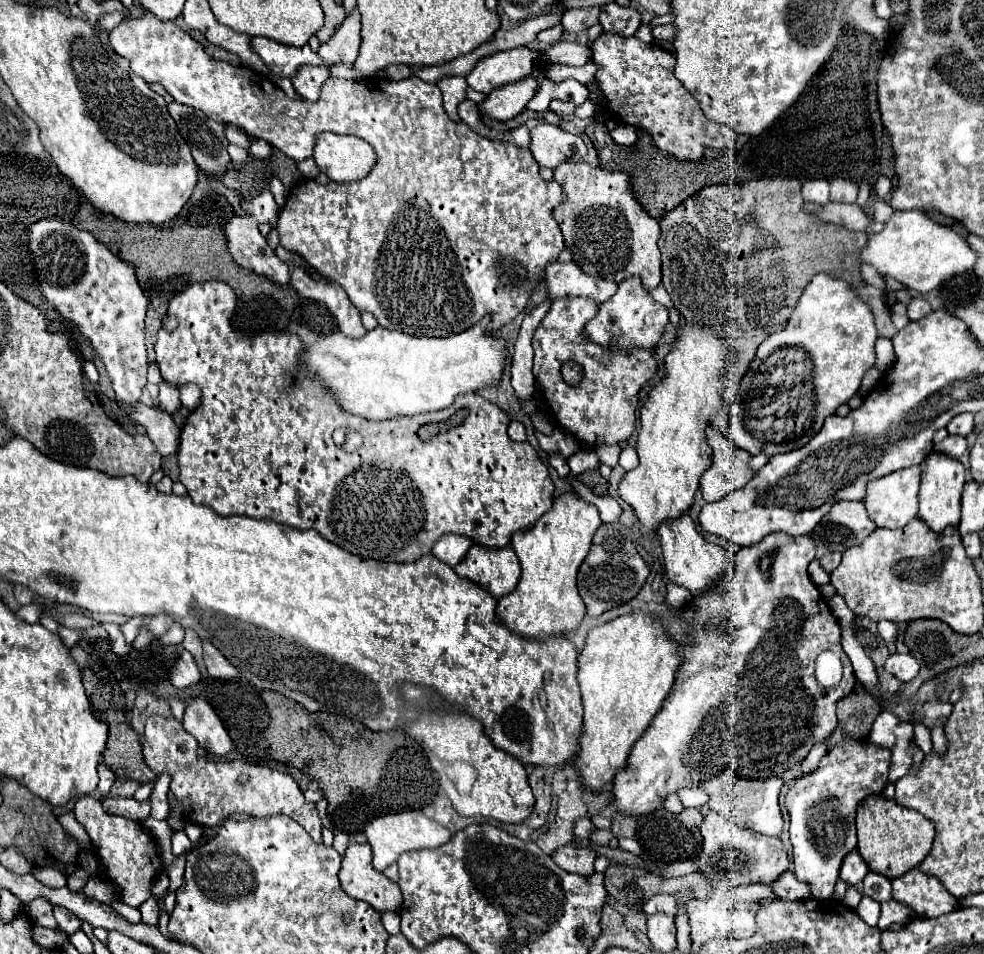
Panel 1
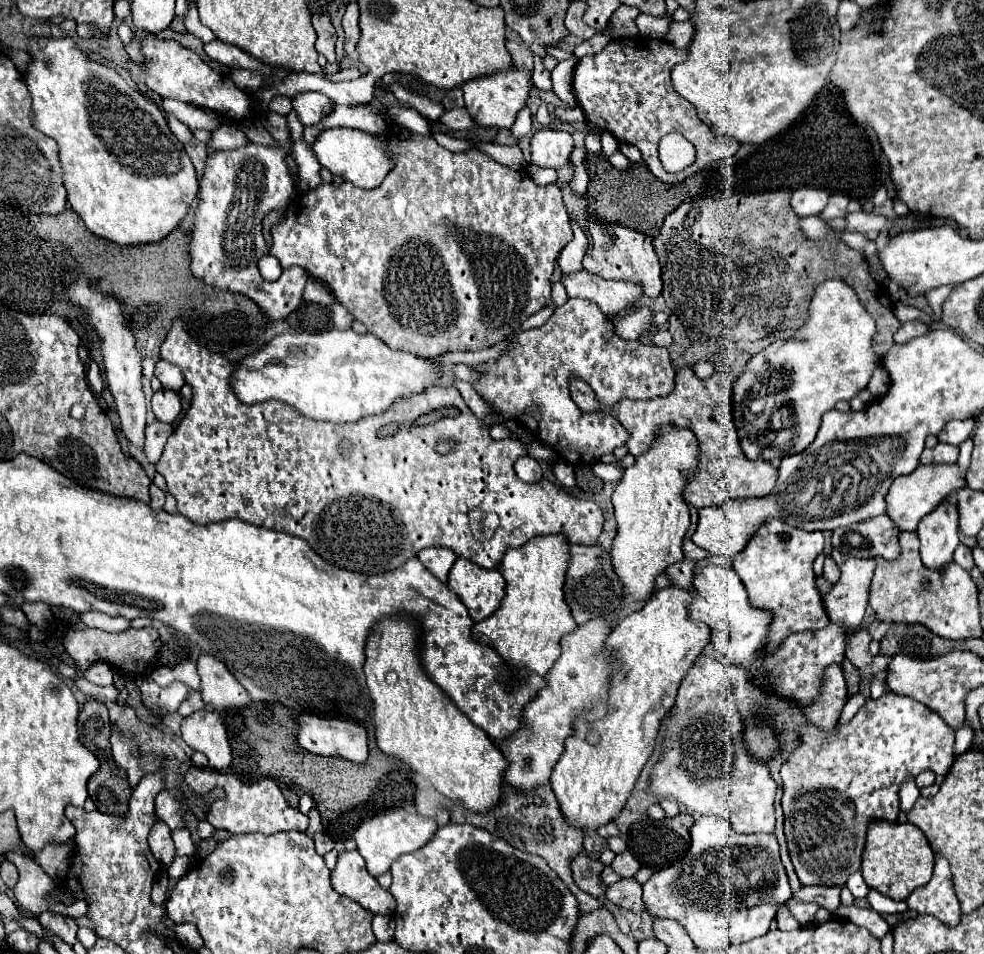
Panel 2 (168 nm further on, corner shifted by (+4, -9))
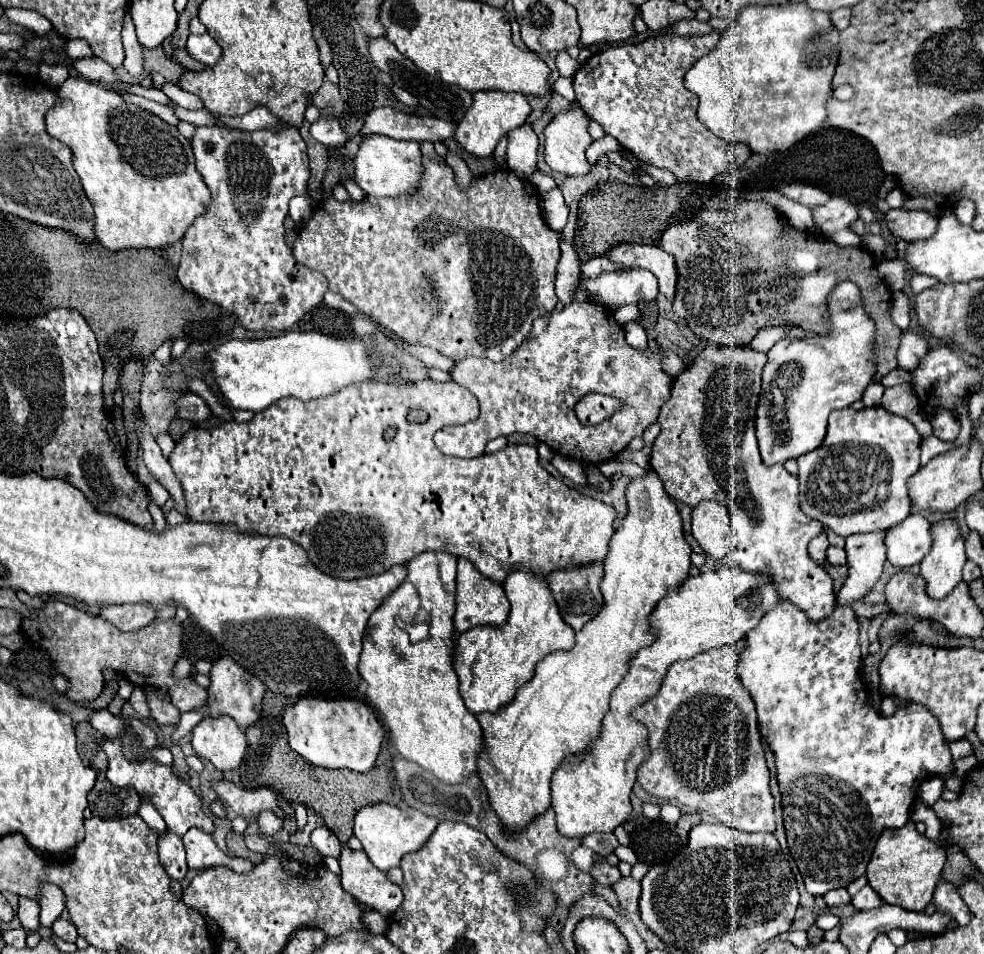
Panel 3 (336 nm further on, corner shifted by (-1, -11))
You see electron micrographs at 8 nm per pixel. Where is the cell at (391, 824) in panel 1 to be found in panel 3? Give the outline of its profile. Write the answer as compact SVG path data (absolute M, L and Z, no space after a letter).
M376 803L376 805L360 809L354 817L354 835L360 839L372 865L384 873L398 867L400 859L406 853L422 849L436 827L438 827L438 821L434 817L428 817L408 805Z

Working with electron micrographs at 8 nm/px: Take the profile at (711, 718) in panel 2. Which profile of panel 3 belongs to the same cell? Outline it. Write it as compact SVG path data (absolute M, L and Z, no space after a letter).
M726 645L726 647L718 647L718 649L710 649L710 651L704 651L696 657L690 657L690 659L684 659L684 661L678 661L674 665L670 665L666 677L664 677L664 685L662 685L662 691L648 703L644 703L644 707L640 707L636 713L634 713L634 719L640 721L642 725L646 725L648 729L648 739L650 739L650 759L640 765L638 769L638 783L654 797L658 799L666 799L666 801L676 801L676 803L682 803L694 811L704 811L712 817L716 817L720 823L728 825L728 827L734 827L734 829L740 829L740 831L746 831L746 833L760 833L760 831L768 831L768 833L774 833L776 825L774 825L774 797L770 793L770 771L768 771L768 765L766 765L766 757L764 757L764 749L760 745L760 731L758 731L758 723L756 723L756 707L754 707L754 701L750 697L750 693L744 689L742 681L740 681L740 675L738 675L738 661L740 661L740 647L738 645Z

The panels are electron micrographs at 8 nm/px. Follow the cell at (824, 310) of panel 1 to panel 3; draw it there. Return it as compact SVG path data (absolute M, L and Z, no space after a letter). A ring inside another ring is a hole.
M842 281L834 287L834 291L828 297L828 311L830 311L830 329L826 335L820 337L806 337L806 339L792 339L786 345L784 341L778 341L768 351L768 363L762 371L762 389L758 397L758 409L756 409L756 439L760 447L762 461L766 465L784 463L786 459L800 457L804 453L814 451L820 447L824 435L826 435L826 421L830 411L844 409L850 403L862 399L866 387L876 377L876 325L868 317L868 313L862 307L860 289L852 281ZM774 389L782 391L782 401L774 401Z

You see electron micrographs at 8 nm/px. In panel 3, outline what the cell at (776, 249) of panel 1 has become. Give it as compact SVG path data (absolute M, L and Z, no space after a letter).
M748 199L732 207L732 211L702 211L698 217L672 225L664 231L662 249L674 255L678 283L674 297L674 315L684 319L692 333L704 341L720 343L720 345L750 345L760 329L766 327L800 327L810 333L826 333L828 331L828 309L826 297L832 293L836 283L854 281L862 291L862 301L866 313L876 323L876 359L878 359L878 375L876 381L892 371L896 363L896 349L900 341L902 329L894 325L890 317L890 291L886 283L880 279L876 271L874 257L862 247L840 247L832 241L818 239L816 235L808 235L796 231L784 215L780 215L778 207L764 199Z

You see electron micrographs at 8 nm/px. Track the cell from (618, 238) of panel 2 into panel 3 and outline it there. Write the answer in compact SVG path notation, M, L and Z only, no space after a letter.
M618 243L614 245L606 257L618 265L618 271L628 269L648 269L656 275L660 293L666 299L674 299L676 285L676 267L672 255L656 245L640 245L640 243Z

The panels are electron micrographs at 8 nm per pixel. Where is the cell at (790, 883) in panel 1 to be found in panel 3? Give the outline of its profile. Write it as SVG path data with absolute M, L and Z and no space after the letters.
M836 889L836 891L830 891L824 895L824 901L832 907L842 907L842 905L848 905L850 903L850 895L846 889Z

